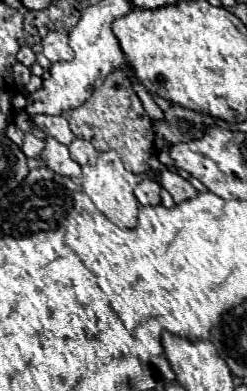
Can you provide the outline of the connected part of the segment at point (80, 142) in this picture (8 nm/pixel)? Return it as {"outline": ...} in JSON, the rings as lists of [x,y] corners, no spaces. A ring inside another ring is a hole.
{"outline":[[[75,139],[71,145],[69,145],[69,151],[71,151],[71,157],[79,163],[79,165],[93,165],[97,161],[97,155],[99,151],[91,145],[91,141],[87,139]]]}

